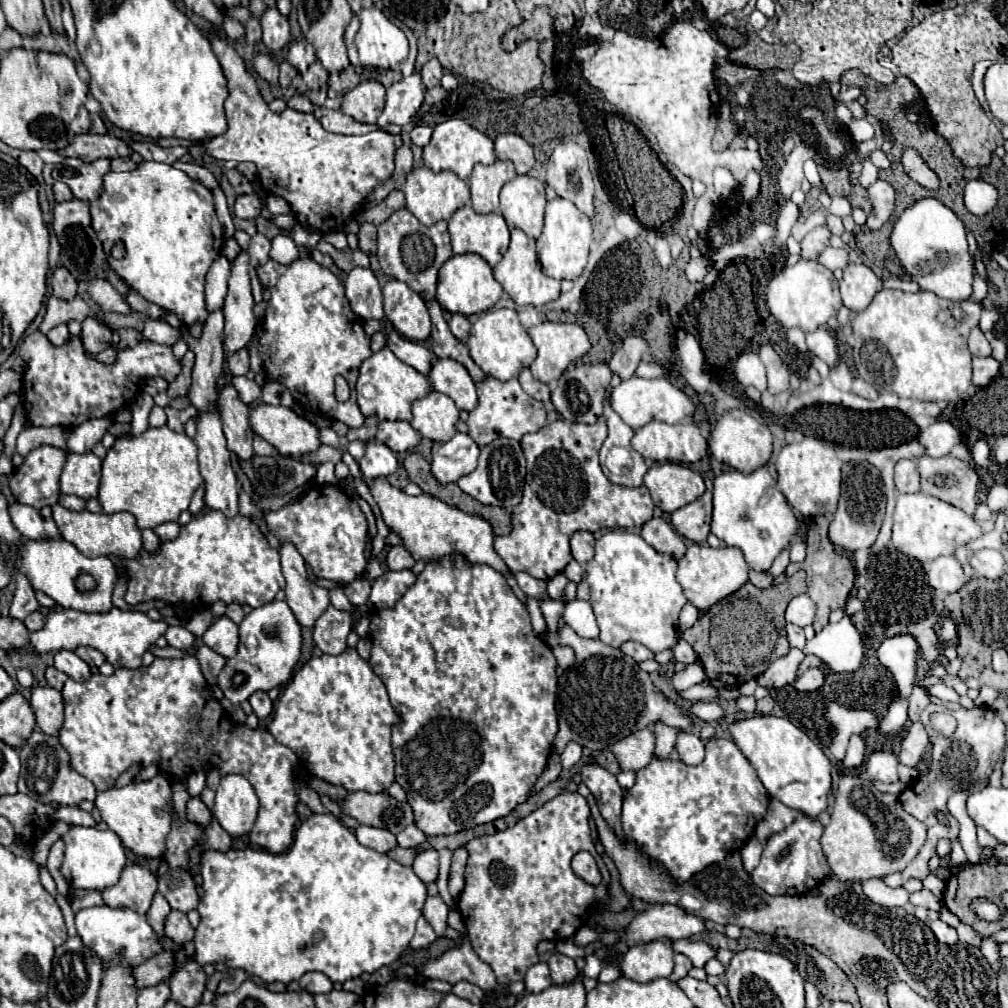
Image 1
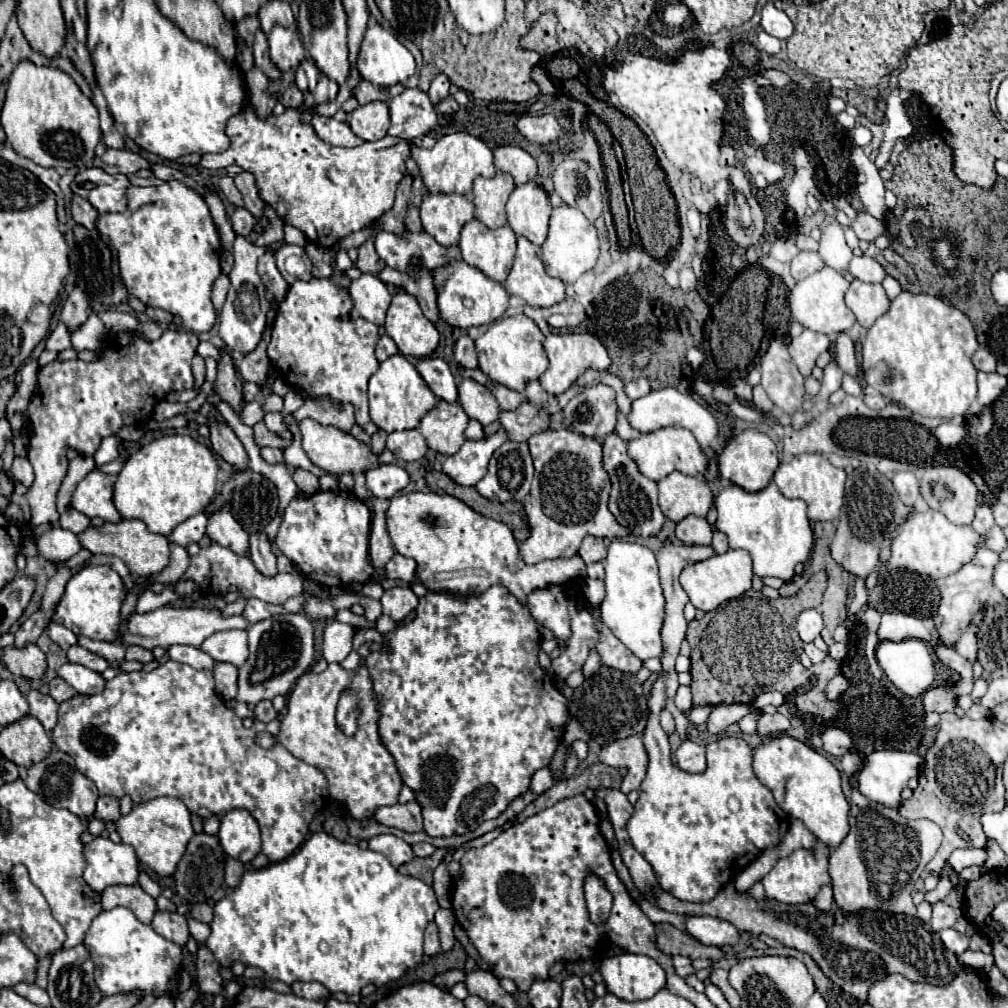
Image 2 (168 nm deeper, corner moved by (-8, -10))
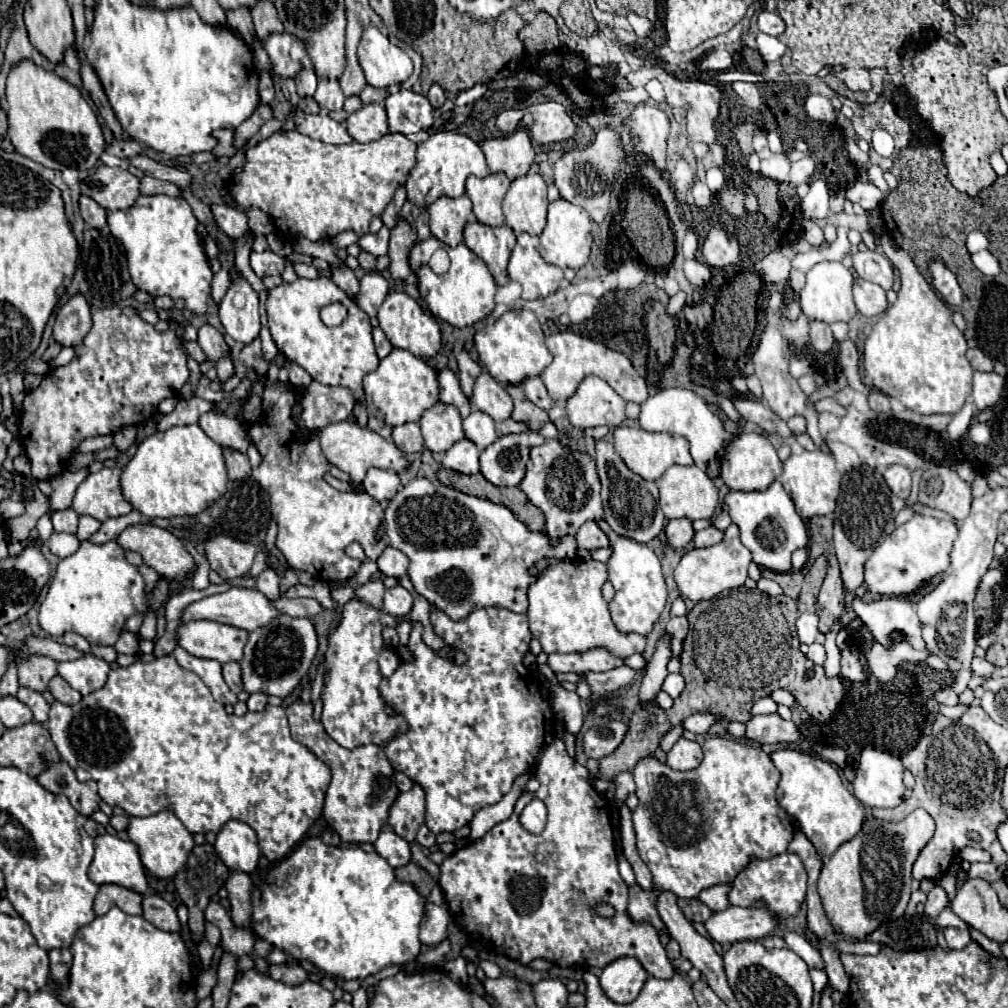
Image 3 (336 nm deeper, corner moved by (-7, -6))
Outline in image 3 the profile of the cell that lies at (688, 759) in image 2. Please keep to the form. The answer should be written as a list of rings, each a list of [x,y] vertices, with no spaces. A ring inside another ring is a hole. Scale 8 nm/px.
[[[679,739],[673,749],[667,753],[667,765],[679,771],[691,771],[695,767],[699,767],[699,763],[703,761],[703,749],[697,741],[687,741],[687,739]]]

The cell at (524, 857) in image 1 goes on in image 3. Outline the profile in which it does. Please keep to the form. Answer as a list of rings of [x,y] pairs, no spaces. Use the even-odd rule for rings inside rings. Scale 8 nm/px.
[[[557,737],[543,753],[535,775],[539,779],[539,789],[535,793],[525,791],[507,821],[495,825],[485,837],[481,837],[479,841],[471,841],[441,863],[439,887],[445,895],[445,903],[453,921],[475,943],[495,953],[507,955],[509,959],[525,967],[539,957],[553,961],[559,967],[581,969],[605,967],[619,957],[637,957],[651,977],[671,979],[675,975],[675,969],[667,959],[657,929],[647,921],[633,921],[627,913],[629,889],[617,869],[607,803],[603,795],[591,787],[589,771],[567,755],[563,739]],[[533,799],[543,801],[547,807],[547,825],[539,835],[529,833],[519,823],[521,811]],[[599,901],[615,907],[615,915],[611,919],[599,917],[593,911],[593,905]]]

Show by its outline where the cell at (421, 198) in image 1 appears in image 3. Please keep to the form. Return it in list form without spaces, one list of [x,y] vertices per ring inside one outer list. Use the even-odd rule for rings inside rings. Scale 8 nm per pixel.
[[[439,197],[429,207],[429,227],[431,235],[443,241],[449,247],[455,247],[463,241],[463,227],[473,219],[471,199],[461,197]]]

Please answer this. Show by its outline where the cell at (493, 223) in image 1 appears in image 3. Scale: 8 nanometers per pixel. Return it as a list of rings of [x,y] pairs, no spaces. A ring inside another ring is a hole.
[[[471,221],[465,225],[463,243],[479,259],[483,259],[497,285],[505,285],[509,281],[507,263],[511,257],[511,249],[515,245],[515,235],[511,227],[489,227],[479,221]]]

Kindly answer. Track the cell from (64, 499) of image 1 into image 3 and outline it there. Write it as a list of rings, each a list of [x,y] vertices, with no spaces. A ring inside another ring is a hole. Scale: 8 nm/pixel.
[[[69,507],[65,511],[57,511],[53,513],[53,529],[55,531],[65,531],[65,533],[77,533],[77,523],[79,523],[79,515]]]

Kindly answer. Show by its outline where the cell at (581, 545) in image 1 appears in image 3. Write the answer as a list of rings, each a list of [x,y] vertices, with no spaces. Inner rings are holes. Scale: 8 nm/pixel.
[[[587,521],[581,525],[581,529],[575,535],[579,549],[587,549],[587,551],[595,551],[601,547],[609,547],[609,539],[607,535],[599,529],[599,525],[595,521]]]

